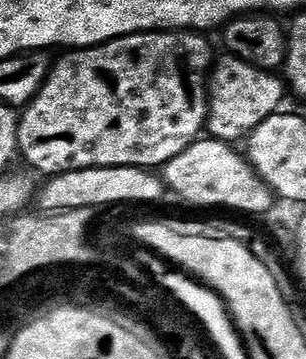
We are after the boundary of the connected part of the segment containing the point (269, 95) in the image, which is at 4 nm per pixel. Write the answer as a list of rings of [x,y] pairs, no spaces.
[[[222,54],[222,59],[211,67],[211,98],[207,131],[223,143],[236,144],[236,139],[248,140],[249,135],[263,121],[282,110],[281,102],[287,96],[287,84],[277,71],[264,71],[237,55]]]

